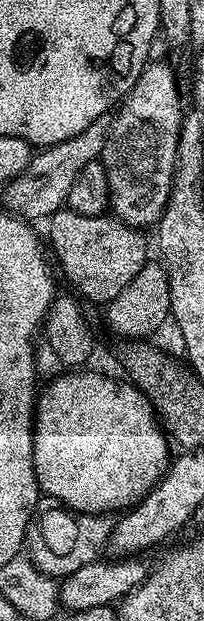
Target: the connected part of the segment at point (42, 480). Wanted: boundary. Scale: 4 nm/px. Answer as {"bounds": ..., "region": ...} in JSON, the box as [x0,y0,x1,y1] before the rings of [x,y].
{"bounds":[33,369,171,515],"region":[[[73,369],[44,384],[33,417],[33,460],[37,486],[53,498],[50,500],[71,511],[99,515],[120,512],[144,497],[169,470],[171,443],[153,404],[139,388],[132,382],[120,383],[109,375],[89,370]]]}

